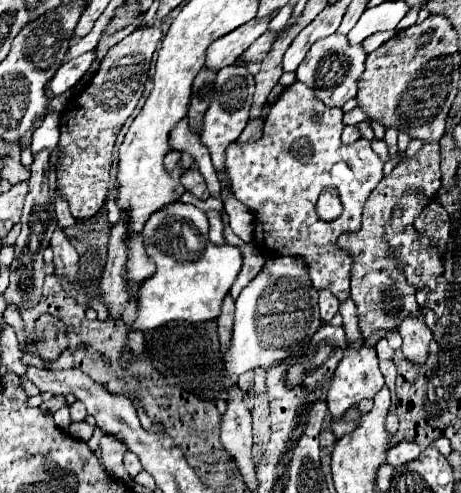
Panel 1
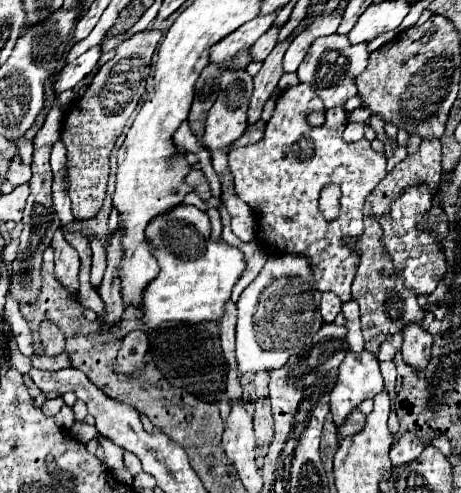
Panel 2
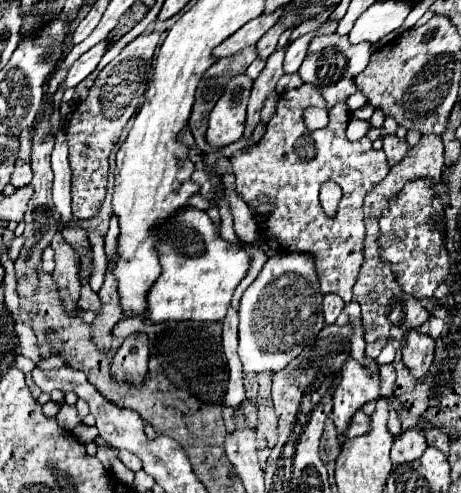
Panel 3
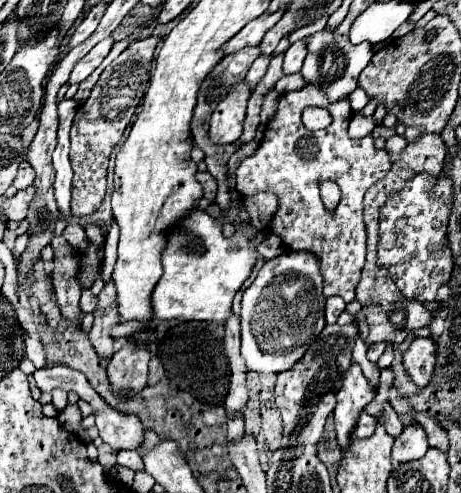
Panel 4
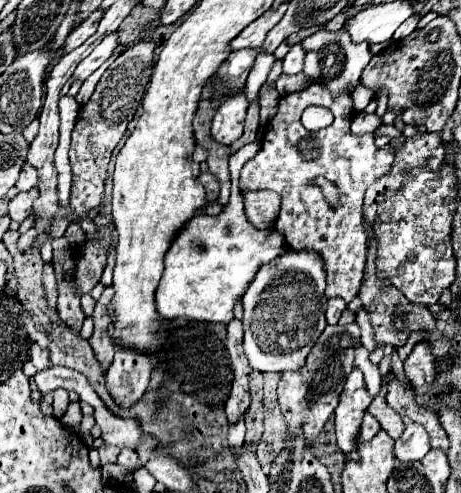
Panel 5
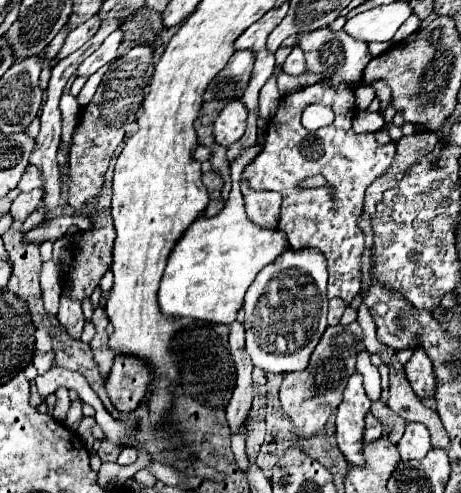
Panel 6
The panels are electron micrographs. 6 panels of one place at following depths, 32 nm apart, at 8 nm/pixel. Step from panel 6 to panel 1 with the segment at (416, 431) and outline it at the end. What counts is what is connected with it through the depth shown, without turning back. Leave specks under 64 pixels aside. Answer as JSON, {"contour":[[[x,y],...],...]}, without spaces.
{"contour":[[[400,442],[400,444],[396,444],[396,446],[392,446],[388,450],[388,464],[398,468],[398,466],[418,458],[420,452],[422,452],[422,448],[418,444],[414,444],[414,442]]]}

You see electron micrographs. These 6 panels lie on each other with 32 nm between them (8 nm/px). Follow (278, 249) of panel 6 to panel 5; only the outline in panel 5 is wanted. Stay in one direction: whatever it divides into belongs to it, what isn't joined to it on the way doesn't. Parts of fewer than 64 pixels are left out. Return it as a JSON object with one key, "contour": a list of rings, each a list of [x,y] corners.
{"contour":[[[254,141],[242,147],[229,158],[229,171],[231,176],[230,202],[218,216],[208,216],[204,212],[198,212],[180,228],[180,234],[174,236],[166,256],[164,256],[164,276],[156,288],[156,312],[164,320],[172,318],[186,318],[186,320],[200,320],[200,322],[222,322],[228,324],[234,318],[234,302],[246,292],[248,282],[254,278],[260,266],[268,264],[276,256],[280,256],[286,250],[282,234],[276,230],[258,230],[254,228],[246,216],[244,216],[244,202],[239,188],[240,170],[242,166],[253,158],[260,150],[261,144]]]}

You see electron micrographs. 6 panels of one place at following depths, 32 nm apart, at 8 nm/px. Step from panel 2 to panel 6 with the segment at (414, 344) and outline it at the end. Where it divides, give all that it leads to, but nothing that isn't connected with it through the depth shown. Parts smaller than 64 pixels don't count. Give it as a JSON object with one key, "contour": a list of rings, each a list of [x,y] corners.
{"contour":[[[416,348],[412,358],[404,364],[404,372],[406,372],[406,378],[412,386],[412,390],[416,392],[416,396],[424,398],[424,396],[430,396],[434,386],[436,386],[436,376],[434,376],[434,368],[432,368],[432,360],[430,356],[422,350],[422,348]]]}

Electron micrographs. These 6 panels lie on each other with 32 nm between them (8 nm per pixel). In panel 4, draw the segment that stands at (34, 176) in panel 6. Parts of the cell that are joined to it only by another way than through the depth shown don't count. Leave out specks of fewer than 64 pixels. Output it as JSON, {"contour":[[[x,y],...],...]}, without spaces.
{"contour":[[[20,162],[20,168],[18,168],[18,174],[16,174],[14,186],[18,190],[22,190],[22,188],[28,188],[32,182],[34,182],[34,170],[32,170],[32,166],[28,162]]]}

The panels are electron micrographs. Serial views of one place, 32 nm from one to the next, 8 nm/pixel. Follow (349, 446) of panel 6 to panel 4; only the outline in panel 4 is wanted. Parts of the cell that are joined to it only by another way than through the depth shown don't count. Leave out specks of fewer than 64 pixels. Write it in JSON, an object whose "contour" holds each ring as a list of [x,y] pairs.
{"contour":[[[352,362],[348,372],[344,374],[342,388],[336,392],[336,408],[334,408],[334,422],[336,422],[336,434],[338,444],[346,448],[350,444],[350,432],[356,424],[358,414],[362,408],[372,402],[376,396],[376,390],[366,380],[362,368]]]}

